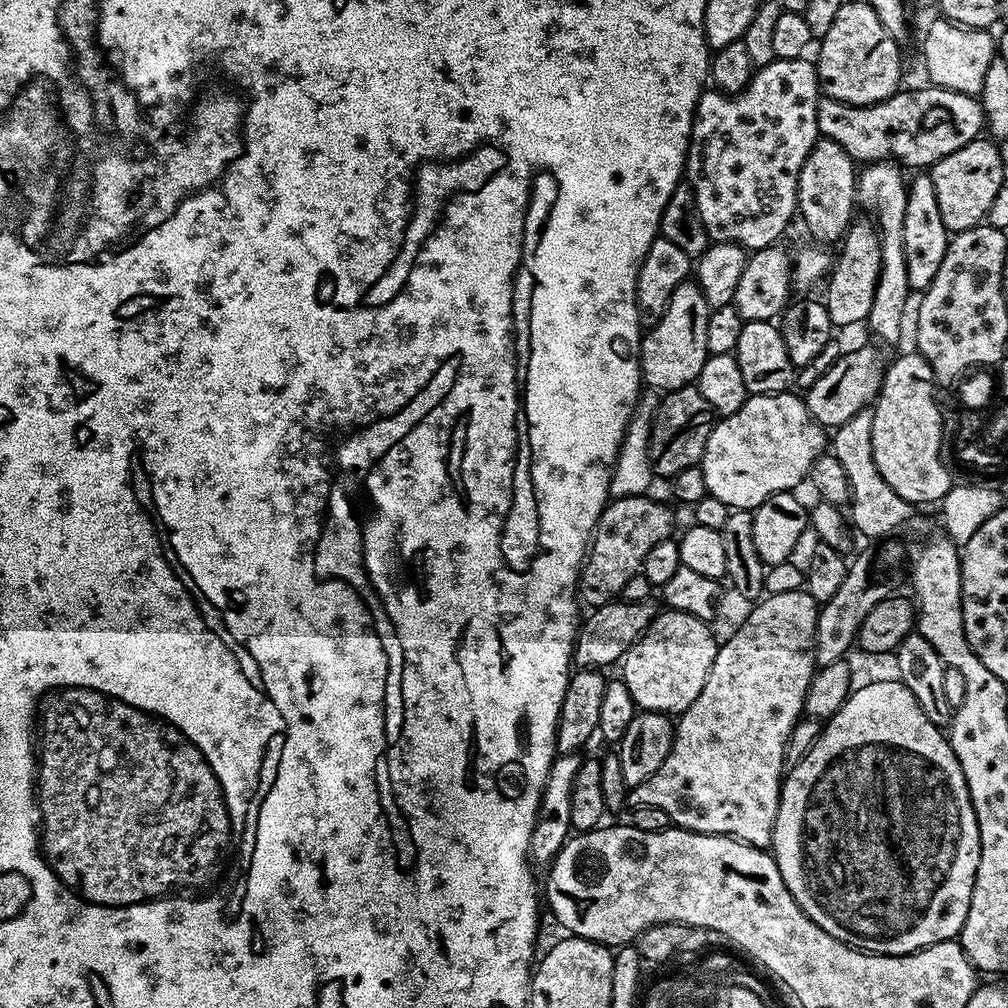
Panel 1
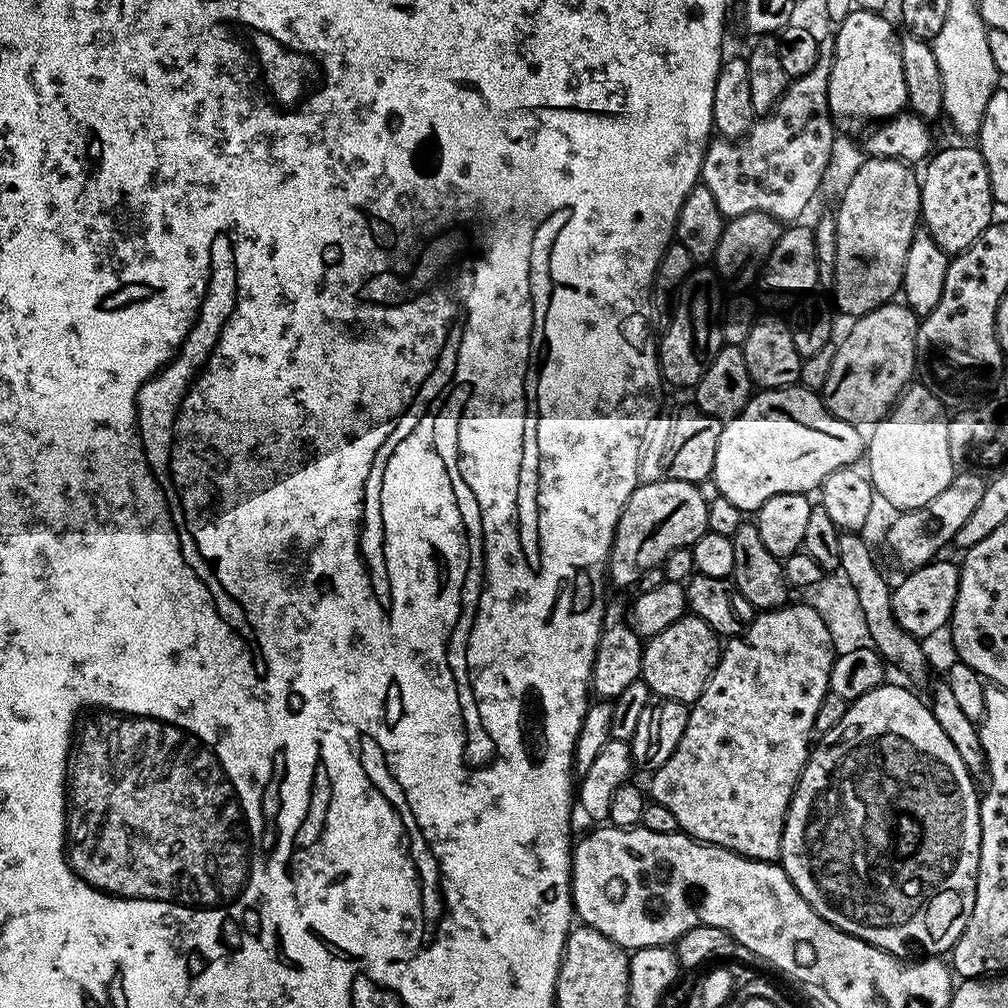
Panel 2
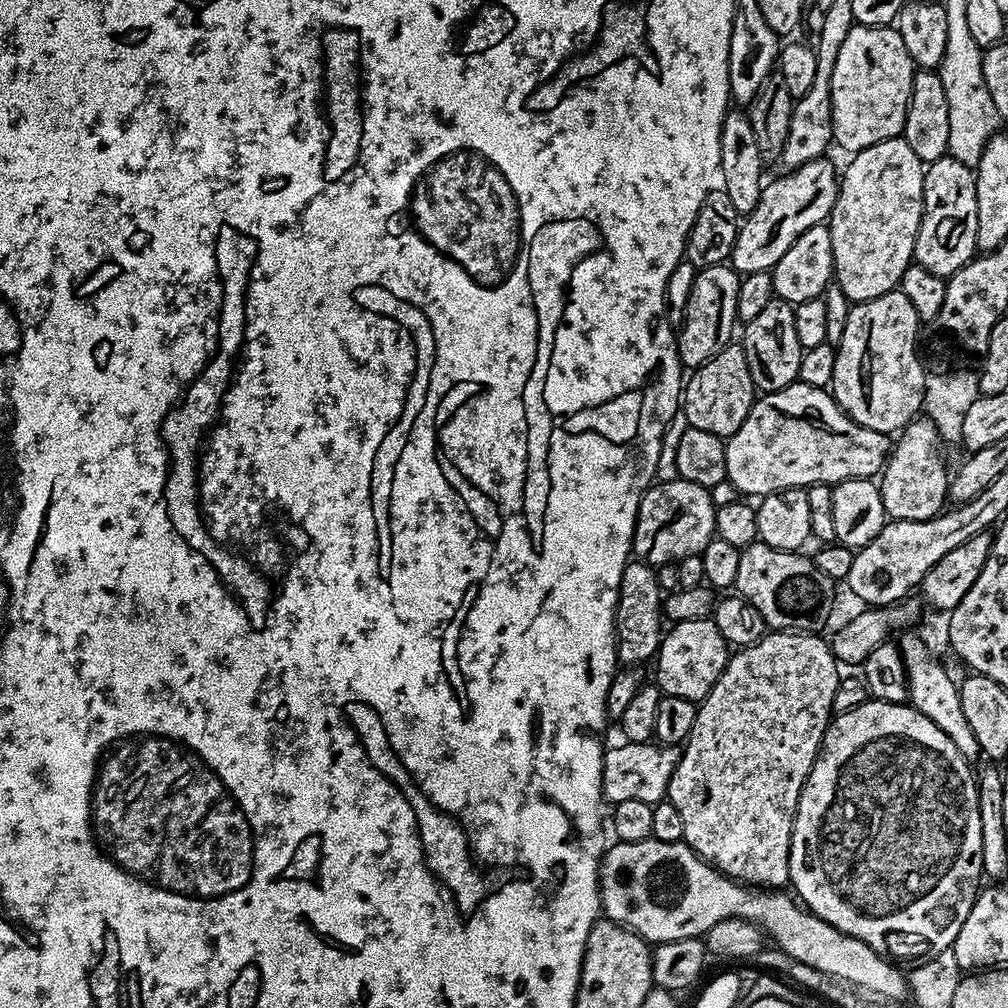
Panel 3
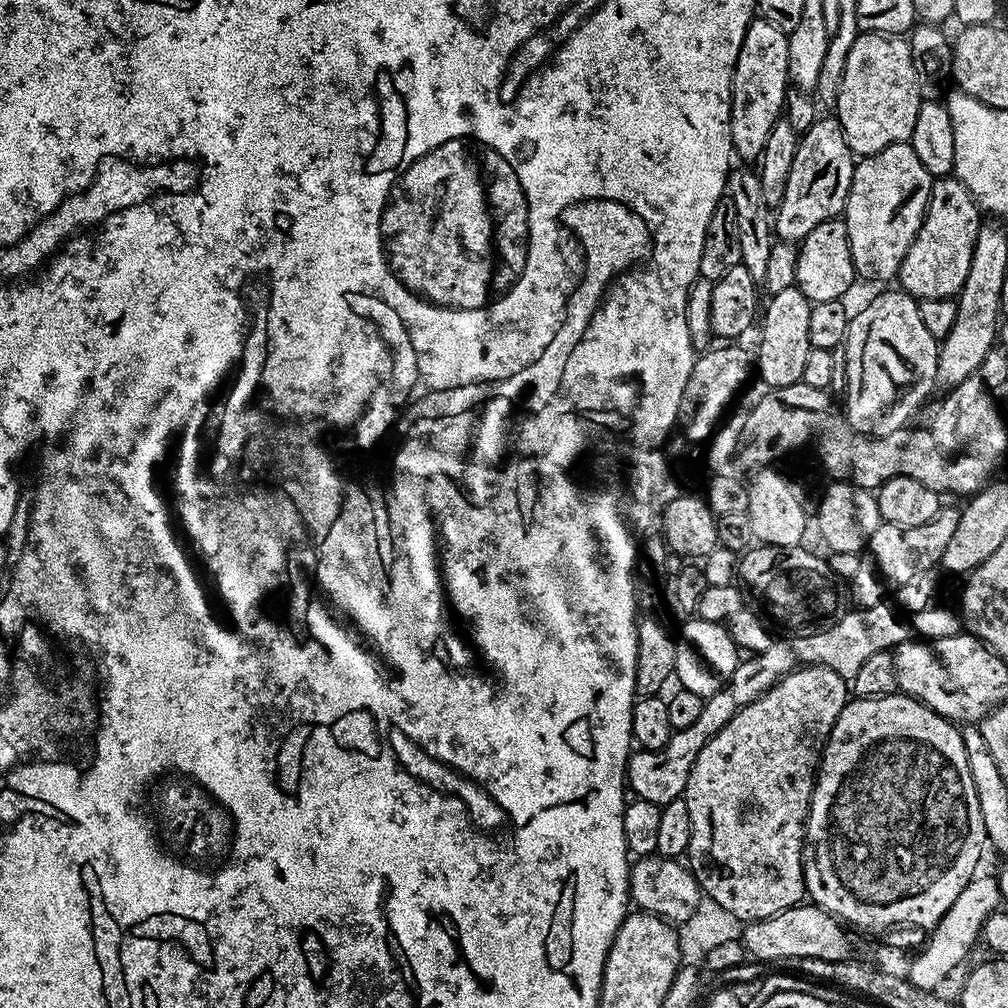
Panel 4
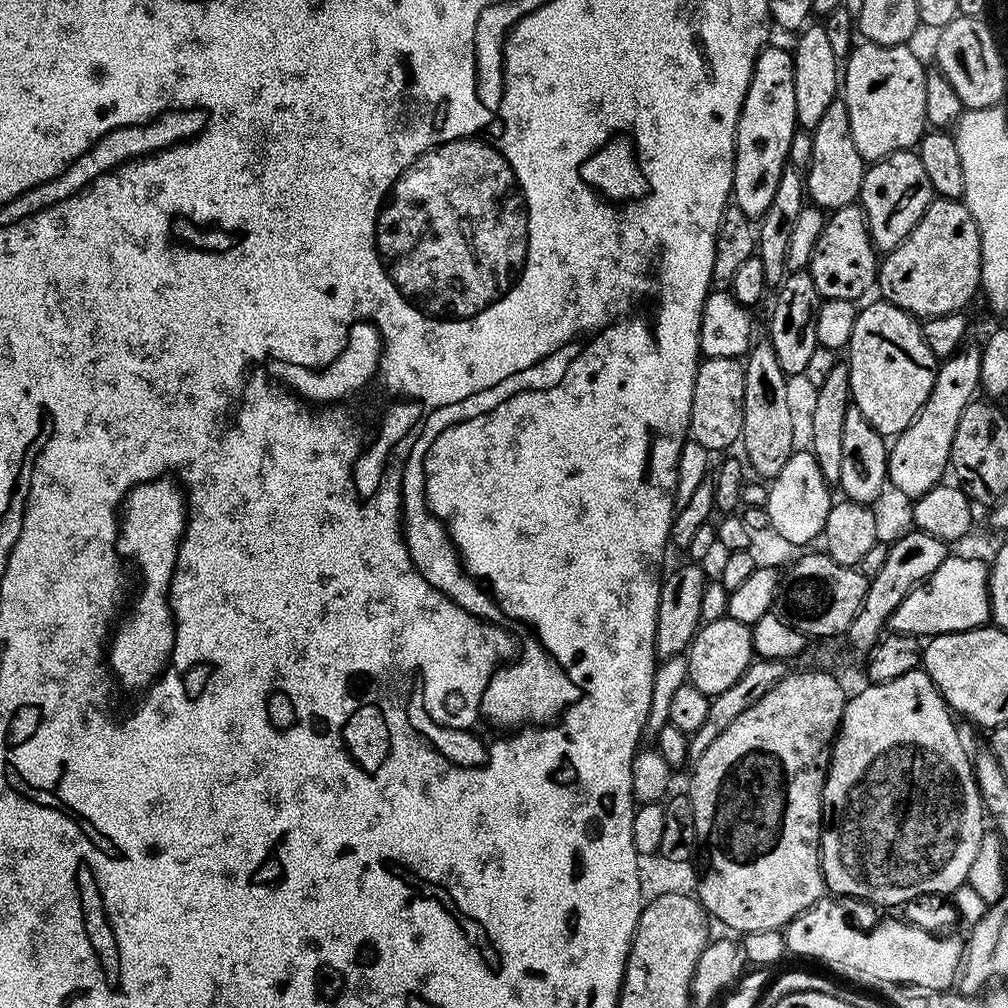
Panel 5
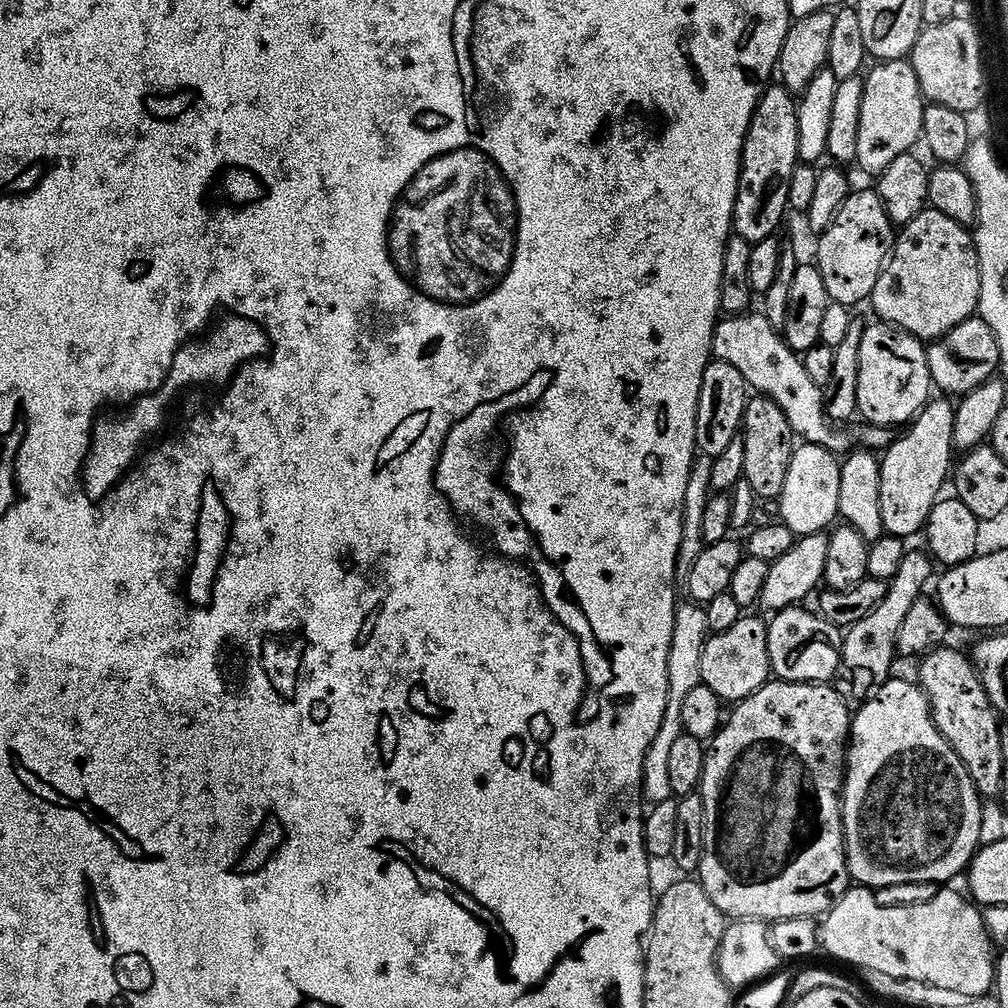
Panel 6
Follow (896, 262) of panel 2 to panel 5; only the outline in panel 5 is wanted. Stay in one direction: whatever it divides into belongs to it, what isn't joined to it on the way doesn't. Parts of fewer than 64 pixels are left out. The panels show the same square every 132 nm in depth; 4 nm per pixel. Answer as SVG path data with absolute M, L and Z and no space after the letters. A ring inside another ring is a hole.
M905 150L867 165L858 203L864 209L873 244L877 249L891 250L908 237L910 230L914 230L914 226L920 221L922 214L926 214L933 199L930 178L922 167L919 151Z

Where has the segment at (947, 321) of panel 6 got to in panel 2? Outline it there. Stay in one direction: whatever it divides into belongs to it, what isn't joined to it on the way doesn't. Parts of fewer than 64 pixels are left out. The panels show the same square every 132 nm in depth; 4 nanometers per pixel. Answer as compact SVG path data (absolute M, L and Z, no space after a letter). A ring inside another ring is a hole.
M976 146L944 148L937 156L936 154L937 152L923 165L924 176L922 172L919 177L920 219L943 252L965 252L974 242L974 238L978 238L978 234L982 234L982 230L986 230L994 220L994 201L986 162Z

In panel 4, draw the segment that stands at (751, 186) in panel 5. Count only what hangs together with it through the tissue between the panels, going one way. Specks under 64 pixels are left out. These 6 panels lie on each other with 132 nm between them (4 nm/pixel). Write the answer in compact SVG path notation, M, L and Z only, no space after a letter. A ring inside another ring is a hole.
M763 18L753 19L746 30L742 50L738 50L738 62L732 75L732 113L730 114L730 134L732 150L744 160L759 161L764 153L766 138L774 130L774 122L782 119L785 100L790 89L790 46L788 33L770 26Z

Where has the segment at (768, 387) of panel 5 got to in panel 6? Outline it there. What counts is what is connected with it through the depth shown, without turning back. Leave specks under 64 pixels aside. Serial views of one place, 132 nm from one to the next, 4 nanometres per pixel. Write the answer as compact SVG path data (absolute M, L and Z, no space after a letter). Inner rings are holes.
M759 394L749 397L744 408L741 424L743 435L743 474L742 479L749 483L757 499L777 499L786 482L796 436L786 421L785 412L768 396Z

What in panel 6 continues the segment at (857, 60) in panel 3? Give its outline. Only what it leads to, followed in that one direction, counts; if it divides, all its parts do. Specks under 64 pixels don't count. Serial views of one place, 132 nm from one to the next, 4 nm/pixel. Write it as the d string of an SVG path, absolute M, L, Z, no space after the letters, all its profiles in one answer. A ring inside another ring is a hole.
M907 59L882 60L873 65L864 76L862 114L858 114L858 150L854 164L876 178L882 170L886 170L886 166L890 166L890 162L894 162L894 158L915 149L924 130L922 114L926 101L918 86L918 74L914 74Z

